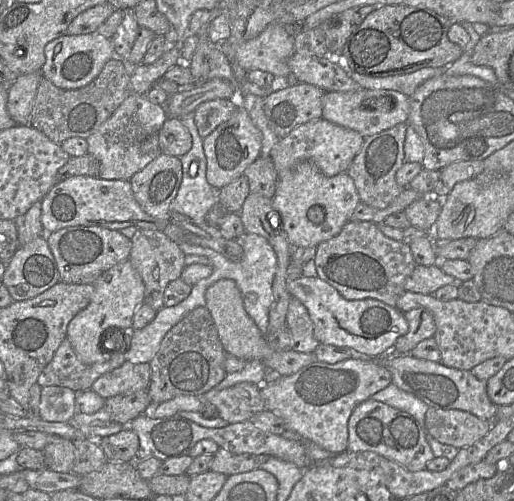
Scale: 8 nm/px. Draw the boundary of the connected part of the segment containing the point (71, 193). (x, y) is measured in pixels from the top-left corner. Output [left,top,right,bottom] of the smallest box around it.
[41,176,171,233]

